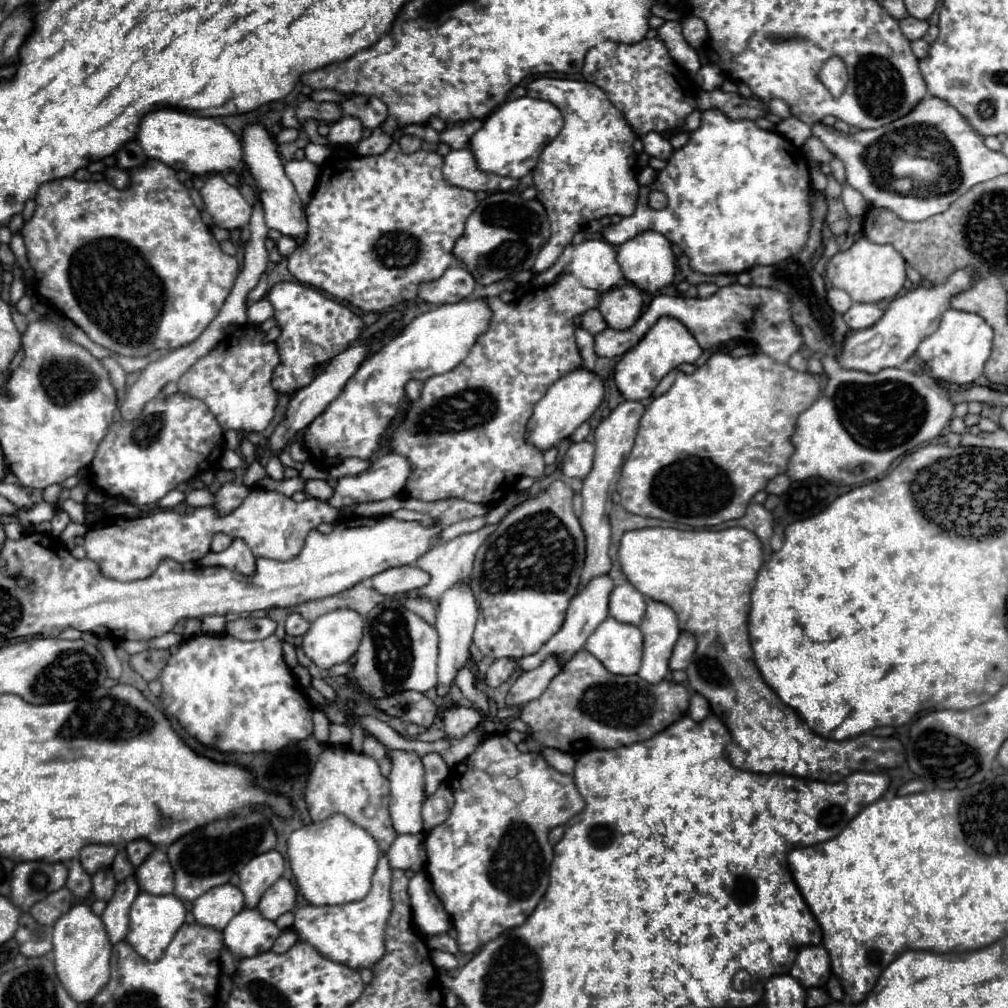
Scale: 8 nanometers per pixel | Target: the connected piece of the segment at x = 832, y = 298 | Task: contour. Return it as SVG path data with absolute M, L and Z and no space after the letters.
M830 289L828 291L828 303L836 313L846 313L846 309L850 309L850 305L852 305L852 299L842 289Z

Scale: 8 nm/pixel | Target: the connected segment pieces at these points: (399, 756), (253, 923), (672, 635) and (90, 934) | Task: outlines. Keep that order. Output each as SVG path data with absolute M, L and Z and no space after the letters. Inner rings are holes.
M388 751L388 757L392 759L392 771L388 775L388 781L390 781L390 817L394 829L396 833L408 833L408 835L422 833L424 829L422 805L426 799L422 761L416 753L408 753L408 751Z
M256 909L240 911L222 931L224 947L236 957L254 957L270 951L280 935L274 921L264 919Z
M648 601L640 631L644 635L644 655L638 677L658 683L668 675L668 659L680 635L674 611L664 603Z
M74 905L66 915L54 923L54 969L64 989L74 997L76 1003L92 1001L108 983L110 977L110 949L106 929L98 915L88 905Z

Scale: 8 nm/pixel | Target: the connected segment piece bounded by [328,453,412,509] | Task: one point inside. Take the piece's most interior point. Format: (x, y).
(387, 476)

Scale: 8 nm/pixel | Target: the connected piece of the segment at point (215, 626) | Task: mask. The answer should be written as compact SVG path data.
M204 617L202 619L202 633L206 635L218 635L224 631L224 617Z

